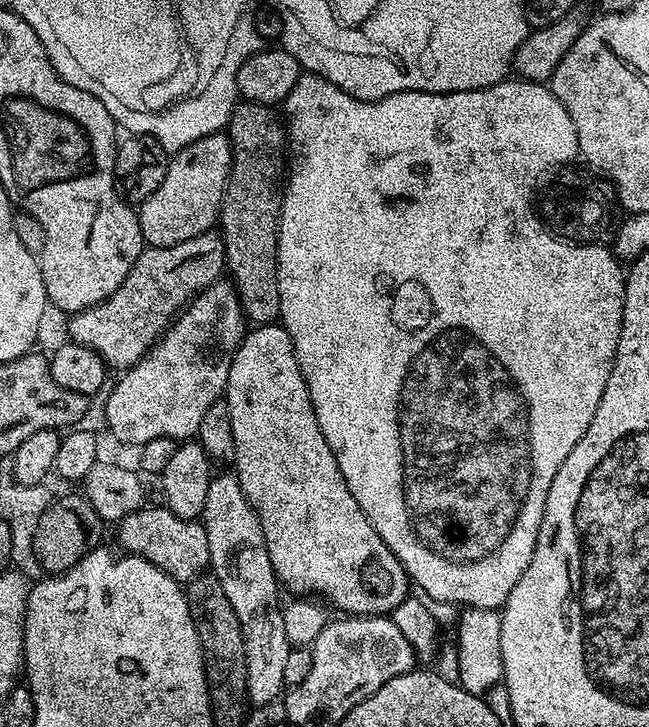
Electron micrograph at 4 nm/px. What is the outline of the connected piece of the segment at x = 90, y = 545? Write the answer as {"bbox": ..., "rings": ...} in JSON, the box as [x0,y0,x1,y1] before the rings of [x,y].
{"bbox":[34,494,105,574],"rings":[[[82,494],[53,499],[52,504],[38,518],[38,527],[34,530],[34,554],[36,563],[43,566],[45,573],[59,574],[70,570],[88,552],[101,547],[105,521],[90,506]]]}

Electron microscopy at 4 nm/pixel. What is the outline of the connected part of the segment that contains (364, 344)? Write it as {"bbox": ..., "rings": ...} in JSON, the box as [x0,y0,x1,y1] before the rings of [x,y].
{"bbox":[276,74,626,609],"rings":[[[302,74],[298,82],[294,82],[294,90],[284,101],[282,112],[286,117],[286,148],[290,153],[290,163],[286,168],[284,205],[280,211],[280,233],[276,247],[276,277],[280,291],[279,323],[288,331],[292,339],[298,366],[302,370],[302,378],[306,382],[310,402],[318,418],[318,430],[322,430],[322,438],[326,438],[326,446],[330,446],[338,462],[338,470],[342,470],[342,478],[346,486],[350,486],[350,494],[354,494],[354,502],[362,506],[362,514],[366,514],[374,530],[378,530],[382,542],[390,546],[394,558],[402,562],[404,573],[408,575],[409,581],[415,587],[417,584],[425,592],[423,595],[428,600],[469,608],[503,609],[506,598],[510,598],[510,590],[514,590],[518,578],[522,578],[526,566],[530,566],[530,558],[538,542],[538,530],[542,526],[542,514],[546,510],[546,494],[550,494],[550,482],[554,482],[554,474],[558,474],[558,466],[566,462],[566,454],[570,454],[570,450],[578,446],[578,438],[586,434],[586,426],[590,426],[590,422],[594,419],[594,410],[598,410],[598,402],[602,402],[602,390],[606,390],[606,382],[610,378],[610,370],[616,357],[618,338],[622,330],[626,272],[621,261],[614,255],[613,249],[599,244],[569,242],[553,234],[546,227],[536,205],[538,189],[545,183],[543,180],[552,171],[553,175],[557,170],[571,165],[575,161],[572,159],[577,159],[580,147],[578,134],[574,130],[574,122],[570,114],[566,114],[566,106],[558,102],[558,98],[547,83],[519,78],[505,78],[493,88],[479,88],[469,92],[413,92],[409,90],[395,92],[381,100],[359,100],[338,90],[338,86],[326,82],[326,78]]]}

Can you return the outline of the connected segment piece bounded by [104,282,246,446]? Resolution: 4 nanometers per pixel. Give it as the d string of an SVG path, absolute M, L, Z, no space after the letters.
M228 282L212 284L205 292L196 295L188 307L173 320L167 332L143 358L123 373L124 376L112 388L104 404L104 420L116 440L124 444L141 446L154 438L168 436L177 442L195 437L206 410L225 395L232 356L246 335L246 317L236 289Z

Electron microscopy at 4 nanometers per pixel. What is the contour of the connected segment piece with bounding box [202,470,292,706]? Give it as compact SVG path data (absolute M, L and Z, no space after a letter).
M228 470L221 472L224 472L221 476L220 473L213 475L210 490L206 490L202 517L210 546L210 572L222 586L222 594L226 594L226 602L230 602L234 614L238 614L238 626L242 626L249 705L272 704L276 699L277 703L286 688L286 654L292 649L282 622L282 585L276 579L266 550L266 538L262 538L262 522L254 506L250 506L236 475Z

